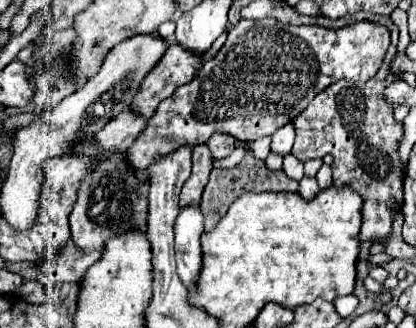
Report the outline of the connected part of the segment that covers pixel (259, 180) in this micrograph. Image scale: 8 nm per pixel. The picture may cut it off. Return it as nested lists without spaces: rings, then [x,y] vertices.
[[[236,140],[236,148],[240,148],[242,144],[246,146],[244,160],[242,160],[238,166],[228,168],[228,170],[216,170],[216,168],[214,168],[212,174],[210,174],[210,180],[208,180],[206,188],[204,188],[200,208],[202,208],[202,214],[204,214],[204,230],[206,230],[206,232],[210,232],[210,230],[218,224],[218,220],[226,214],[228,204],[230,204],[236,196],[240,196],[242,190],[244,190],[244,192],[248,192],[248,190],[276,190],[276,192],[282,192],[282,190],[294,192],[294,190],[298,190],[298,182],[292,180],[292,178],[288,178],[288,176],[284,174],[284,170],[276,170],[276,172],[274,172],[274,170],[268,170],[266,164],[264,164],[264,160],[258,160],[258,158],[254,156],[254,152],[252,152],[252,148],[250,148],[248,142]]]

